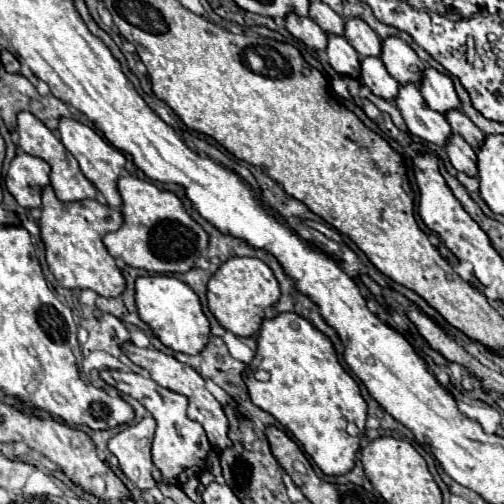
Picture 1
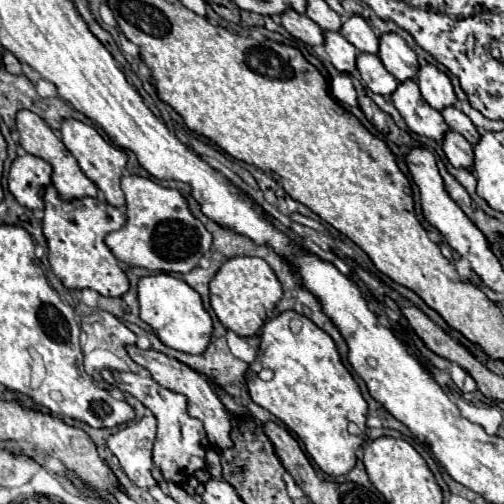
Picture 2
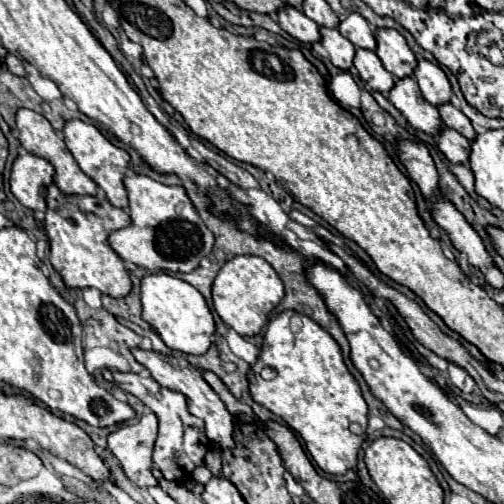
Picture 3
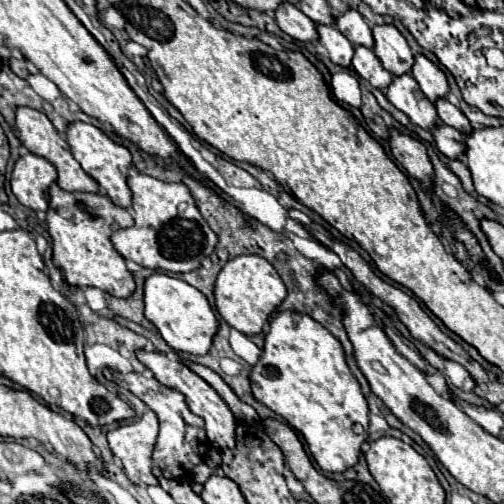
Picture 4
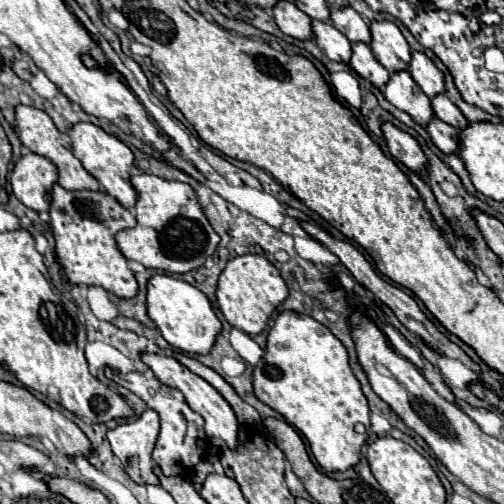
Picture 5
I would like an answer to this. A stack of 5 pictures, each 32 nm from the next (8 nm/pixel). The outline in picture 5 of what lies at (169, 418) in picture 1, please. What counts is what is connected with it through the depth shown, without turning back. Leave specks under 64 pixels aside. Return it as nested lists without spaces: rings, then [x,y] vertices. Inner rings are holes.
[[[106,368],[106,376],[114,382],[118,382],[120,386],[132,390],[136,396],[140,396],[148,404],[148,408],[158,412],[158,416],[160,416],[160,436],[158,436],[152,458],[162,468],[162,472],[166,476],[172,476],[172,474],[186,476],[202,460],[202,452],[206,454],[206,448],[208,448],[208,438],[204,434],[204,418],[200,414],[196,414],[186,404],[180,390],[162,384],[158,378],[146,378],[140,372],[120,374],[112,368]]]

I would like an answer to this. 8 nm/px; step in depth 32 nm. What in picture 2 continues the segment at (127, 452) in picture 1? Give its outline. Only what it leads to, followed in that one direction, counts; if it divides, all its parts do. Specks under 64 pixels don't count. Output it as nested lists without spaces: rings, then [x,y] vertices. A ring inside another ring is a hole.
[[[144,416],[140,422],[126,426],[108,438],[110,452],[120,460],[126,476],[140,488],[156,486],[152,478],[152,444],[156,438],[156,418]]]

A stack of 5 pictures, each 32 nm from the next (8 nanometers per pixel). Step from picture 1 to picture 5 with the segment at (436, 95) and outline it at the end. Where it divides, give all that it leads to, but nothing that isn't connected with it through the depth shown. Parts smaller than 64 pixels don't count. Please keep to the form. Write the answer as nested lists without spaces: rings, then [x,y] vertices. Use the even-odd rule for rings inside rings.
[[[418,50],[412,52],[412,60],[410,60],[408,70],[410,70],[414,82],[422,88],[422,92],[426,96],[432,98],[432,96],[444,92],[444,76],[424,52],[418,52]]]

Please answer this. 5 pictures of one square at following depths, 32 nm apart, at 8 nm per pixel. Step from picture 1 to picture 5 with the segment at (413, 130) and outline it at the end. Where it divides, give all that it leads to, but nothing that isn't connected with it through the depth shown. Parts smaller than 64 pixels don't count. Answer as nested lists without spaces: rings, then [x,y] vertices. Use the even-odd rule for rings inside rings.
[[[396,70],[390,74],[390,80],[382,90],[384,90],[384,98],[390,104],[410,114],[418,124],[426,126],[428,120],[434,116],[430,98],[424,96],[424,92],[420,92],[420,88],[414,86],[416,82],[412,80],[408,70]]]

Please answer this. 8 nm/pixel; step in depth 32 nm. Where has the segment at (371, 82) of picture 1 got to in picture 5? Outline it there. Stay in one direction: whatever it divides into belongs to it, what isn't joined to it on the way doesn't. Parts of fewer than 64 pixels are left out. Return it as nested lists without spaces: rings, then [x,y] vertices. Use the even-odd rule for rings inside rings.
[[[364,42],[352,44],[352,58],[348,64],[356,70],[356,74],[360,74],[364,80],[370,80],[378,88],[388,82],[390,72],[372,56],[370,46]]]

